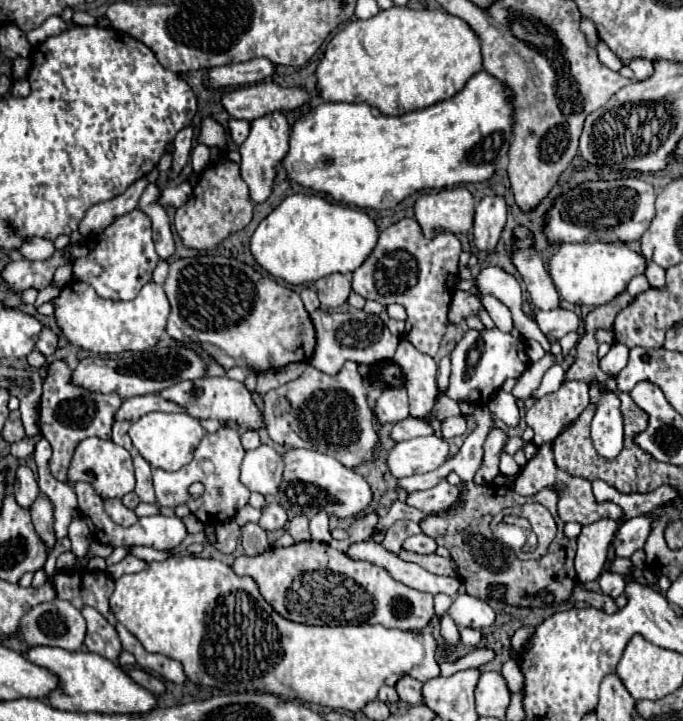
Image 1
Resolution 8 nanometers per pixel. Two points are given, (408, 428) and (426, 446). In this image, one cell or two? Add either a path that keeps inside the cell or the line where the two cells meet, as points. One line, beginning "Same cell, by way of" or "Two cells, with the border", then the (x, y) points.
Two cells, with the border (394, 442), (406, 441), (409, 439), (414, 439), (415, 437), (431, 436), (432, 434), (434, 434)

